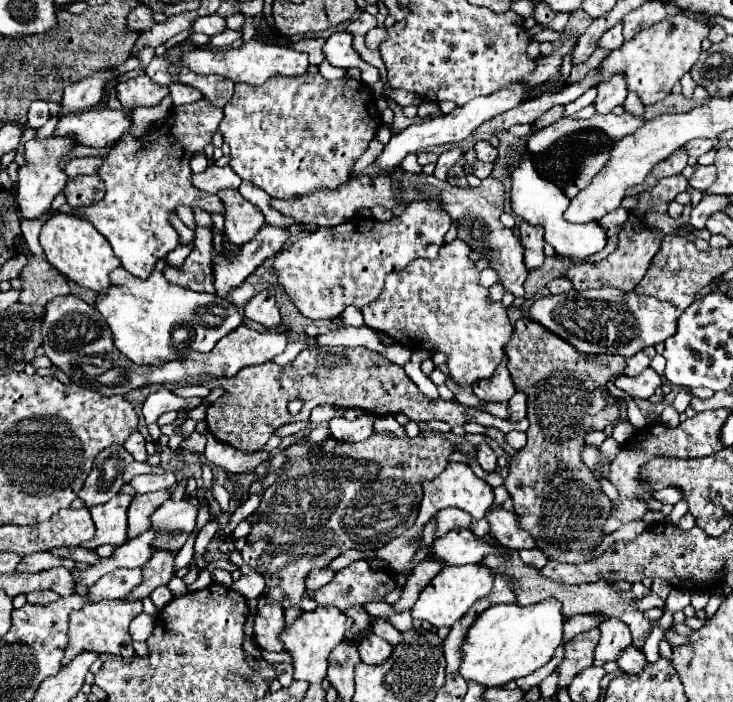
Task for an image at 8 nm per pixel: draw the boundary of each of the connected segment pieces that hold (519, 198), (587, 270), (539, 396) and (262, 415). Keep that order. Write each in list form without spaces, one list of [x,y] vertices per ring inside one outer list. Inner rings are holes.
[[[523,158],[511,174],[513,186],[511,186],[511,208],[515,214],[519,214],[523,220],[535,226],[543,226],[545,230],[545,242],[555,248],[559,256],[569,256],[569,258],[579,258],[585,260],[597,252],[601,252],[607,244],[607,230],[599,222],[587,222],[587,224],[573,224],[565,220],[565,208],[569,208],[571,200],[567,194],[553,184],[551,180],[545,180],[537,174],[535,164],[531,158]]]
[[[673,176],[673,178],[665,178],[661,180],[653,190],[647,190],[639,196],[639,206],[635,210],[629,212],[629,218],[623,226],[623,232],[619,234],[619,248],[605,260],[601,262],[585,262],[585,264],[575,264],[567,270],[567,278],[573,280],[577,290],[587,290],[587,288],[601,288],[601,286],[611,286],[623,292],[631,292],[643,278],[645,270],[649,268],[651,258],[655,256],[655,252],[659,250],[659,244],[663,240],[665,234],[675,232],[679,226],[687,224],[687,218],[679,218],[673,220],[667,214],[667,206],[669,202],[687,188],[687,180],[685,176]]]
[[[519,318],[515,322],[515,336],[509,340],[509,346],[505,346],[505,352],[513,384],[527,396],[527,420],[531,422],[527,430],[527,444],[511,458],[509,474],[505,478],[505,488],[513,498],[515,514],[521,518],[521,526],[525,526],[529,534],[537,536],[537,548],[541,548],[551,560],[571,564],[591,560],[587,552],[603,540],[601,522],[605,522],[605,514],[609,514],[611,500],[605,496],[593,472],[581,460],[581,452],[587,434],[601,432],[609,424],[619,422],[621,400],[609,394],[607,382],[611,376],[619,378],[625,374],[625,358],[617,354],[585,358],[569,342],[529,318]]]
[[[319,346],[303,350],[291,364],[279,366],[275,362],[265,362],[261,366],[247,366],[241,374],[233,378],[223,378],[223,382],[209,380],[203,382],[207,388],[223,388],[225,394],[209,404],[207,408],[207,428],[209,432],[237,450],[257,450],[267,444],[275,428],[309,420],[309,412],[315,406],[335,406],[335,408],[359,408],[375,416],[395,416],[405,414],[413,422],[443,420],[451,426],[465,424],[463,404],[455,400],[429,400],[405,374],[405,370],[389,362],[379,352],[373,352],[365,346],[359,348],[337,348],[337,346]],[[289,400],[303,400],[301,414],[291,416],[287,410]]]

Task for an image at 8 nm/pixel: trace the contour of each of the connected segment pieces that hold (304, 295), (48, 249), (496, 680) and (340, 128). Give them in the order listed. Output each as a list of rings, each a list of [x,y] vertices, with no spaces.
[[[441,198],[415,200],[401,216],[393,216],[389,222],[353,218],[333,228],[317,228],[315,232],[303,234],[275,256],[273,274],[301,314],[311,320],[331,322],[347,306],[361,310],[373,302],[383,292],[389,272],[399,272],[417,258],[437,258],[449,226],[451,216],[443,208]]]
[[[57,212],[53,214],[47,224],[41,228],[41,236],[39,236],[41,248],[45,250],[47,260],[69,280],[73,280],[75,284],[83,286],[83,288],[91,288],[97,294],[107,294],[109,290],[109,274],[121,266],[121,260],[113,254],[107,238],[93,228],[91,222],[79,220],[75,216]]]
[[[497,604],[477,616],[469,628],[459,674],[481,686],[505,686],[547,664],[563,640],[563,614],[559,604]]]
[[[275,74],[263,86],[235,84],[235,94],[225,104],[225,118],[219,124],[219,132],[231,148],[231,168],[241,180],[255,184],[271,198],[293,200],[319,188],[335,190],[347,182],[351,166],[367,150],[379,126],[381,114],[365,82],[349,76],[325,80],[321,74],[303,74],[295,78]]]

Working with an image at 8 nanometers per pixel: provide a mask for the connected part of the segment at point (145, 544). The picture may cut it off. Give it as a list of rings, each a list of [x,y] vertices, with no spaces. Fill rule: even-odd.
[[[147,530],[145,534],[141,534],[141,536],[133,538],[133,540],[127,540],[123,546],[115,548],[113,556],[101,558],[91,568],[87,568],[87,570],[73,570],[75,582],[81,582],[83,586],[89,588],[101,576],[105,576],[109,572],[115,572],[119,568],[143,568],[151,560],[151,556],[155,552],[153,542],[155,542],[157,536],[159,536],[159,532]]]

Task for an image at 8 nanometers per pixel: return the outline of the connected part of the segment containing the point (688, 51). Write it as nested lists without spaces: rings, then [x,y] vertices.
[[[687,12],[667,16],[663,22],[653,24],[647,30],[641,30],[635,38],[623,42],[621,48],[609,52],[609,56],[601,62],[601,80],[607,80],[609,76],[623,72],[627,78],[627,88],[637,92],[645,106],[657,104],[671,92],[673,84],[679,82],[683,74],[687,74],[691,66],[697,62],[701,54],[701,42],[707,38],[709,30],[711,26],[707,22],[703,22],[701,18],[691,18]]]

